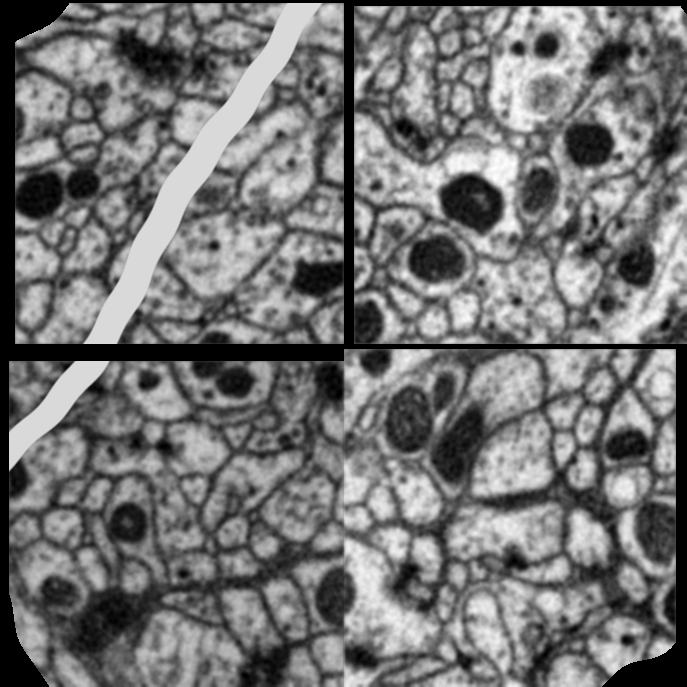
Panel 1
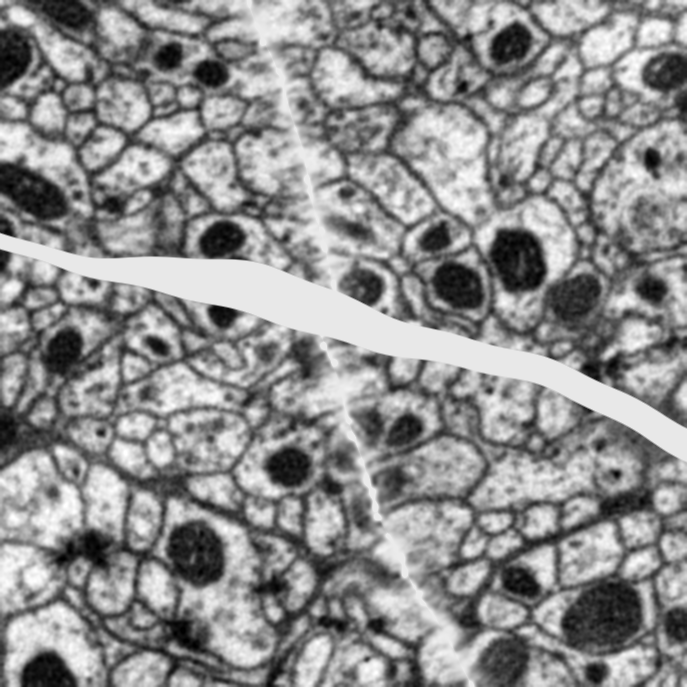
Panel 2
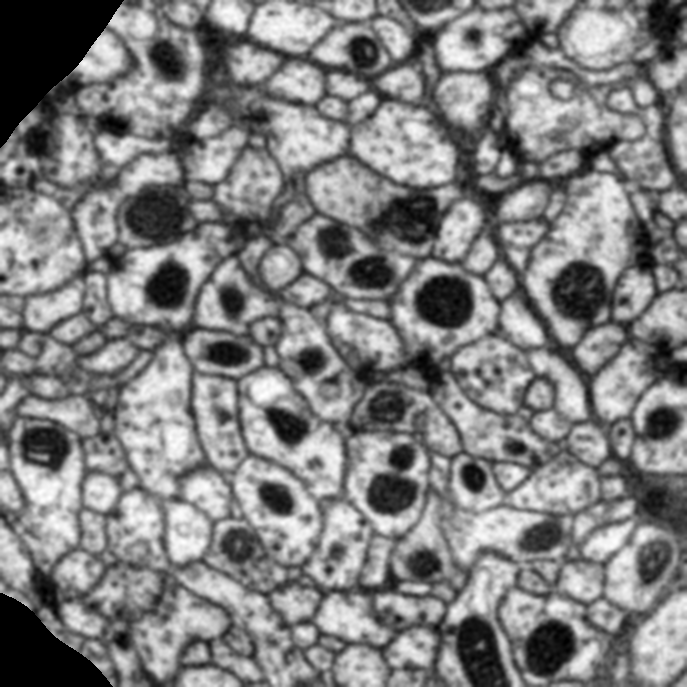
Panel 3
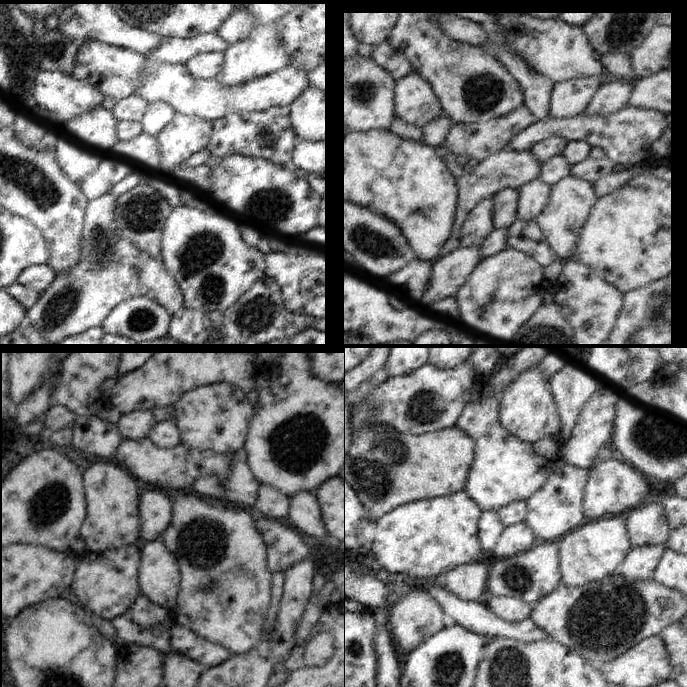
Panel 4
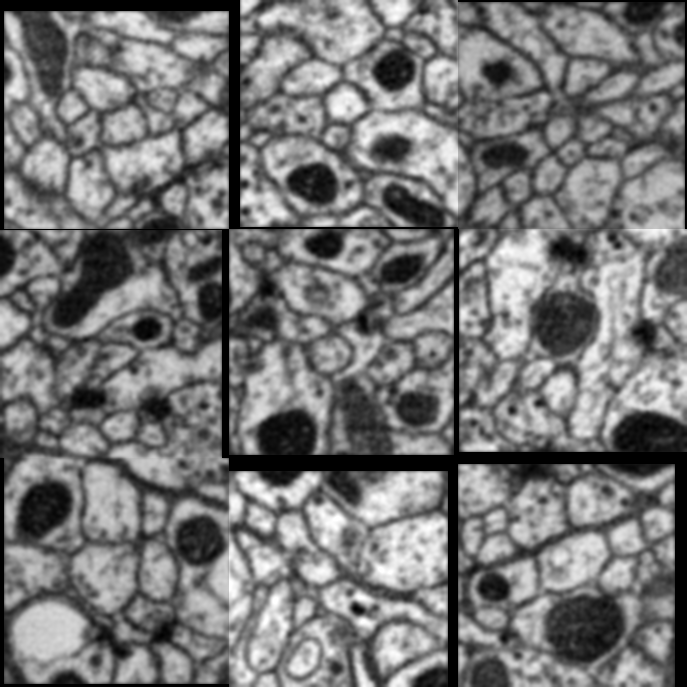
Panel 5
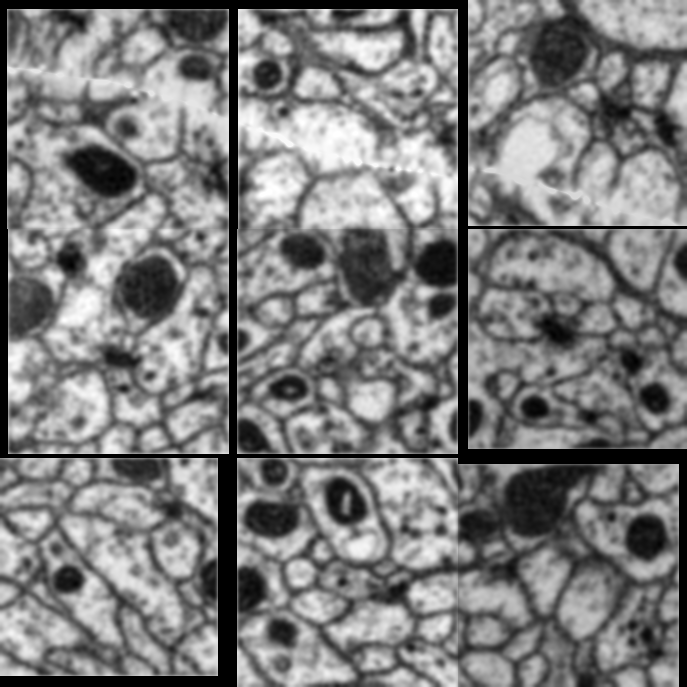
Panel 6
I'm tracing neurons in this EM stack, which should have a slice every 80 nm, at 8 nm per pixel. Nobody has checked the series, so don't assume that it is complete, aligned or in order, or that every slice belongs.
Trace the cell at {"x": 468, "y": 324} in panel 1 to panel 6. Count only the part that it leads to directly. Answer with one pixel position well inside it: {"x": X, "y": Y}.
{"x": 275, "y": 309}

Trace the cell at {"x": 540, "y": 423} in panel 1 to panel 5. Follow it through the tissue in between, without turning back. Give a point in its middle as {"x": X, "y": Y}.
{"x": 420, "y": 552}

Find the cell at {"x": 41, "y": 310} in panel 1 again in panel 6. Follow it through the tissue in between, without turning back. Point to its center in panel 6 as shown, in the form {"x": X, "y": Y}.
{"x": 546, "y": 570}

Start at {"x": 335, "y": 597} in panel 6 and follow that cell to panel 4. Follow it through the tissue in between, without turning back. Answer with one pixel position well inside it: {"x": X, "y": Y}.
{"x": 203, "y": 100}

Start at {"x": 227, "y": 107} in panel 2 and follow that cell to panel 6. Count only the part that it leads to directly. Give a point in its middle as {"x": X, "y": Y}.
{"x": 443, "y": 590}

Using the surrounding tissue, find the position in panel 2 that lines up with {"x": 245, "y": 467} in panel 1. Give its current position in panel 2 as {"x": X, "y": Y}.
{"x": 185, "y": 376}

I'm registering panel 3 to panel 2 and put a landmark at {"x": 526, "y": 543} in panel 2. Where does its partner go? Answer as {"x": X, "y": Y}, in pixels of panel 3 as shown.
{"x": 325, "y": 75}

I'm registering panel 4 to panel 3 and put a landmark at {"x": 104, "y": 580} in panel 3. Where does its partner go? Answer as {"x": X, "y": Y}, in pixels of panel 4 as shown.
{"x": 354, "y": 25}

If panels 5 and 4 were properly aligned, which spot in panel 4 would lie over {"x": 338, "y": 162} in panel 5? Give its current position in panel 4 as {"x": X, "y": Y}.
{"x": 300, "y": 184}

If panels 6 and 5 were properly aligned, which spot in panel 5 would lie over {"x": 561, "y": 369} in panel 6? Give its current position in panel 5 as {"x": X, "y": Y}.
{"x": 134, "y": 373}

